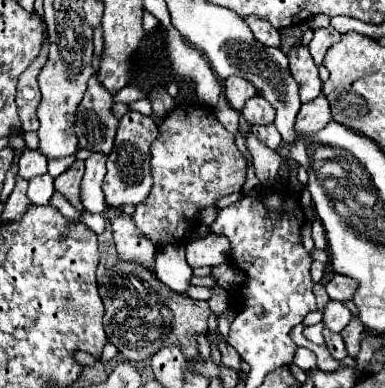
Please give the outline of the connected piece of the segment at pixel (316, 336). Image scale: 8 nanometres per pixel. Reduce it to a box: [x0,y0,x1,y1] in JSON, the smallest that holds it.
[304,322,326,346]

